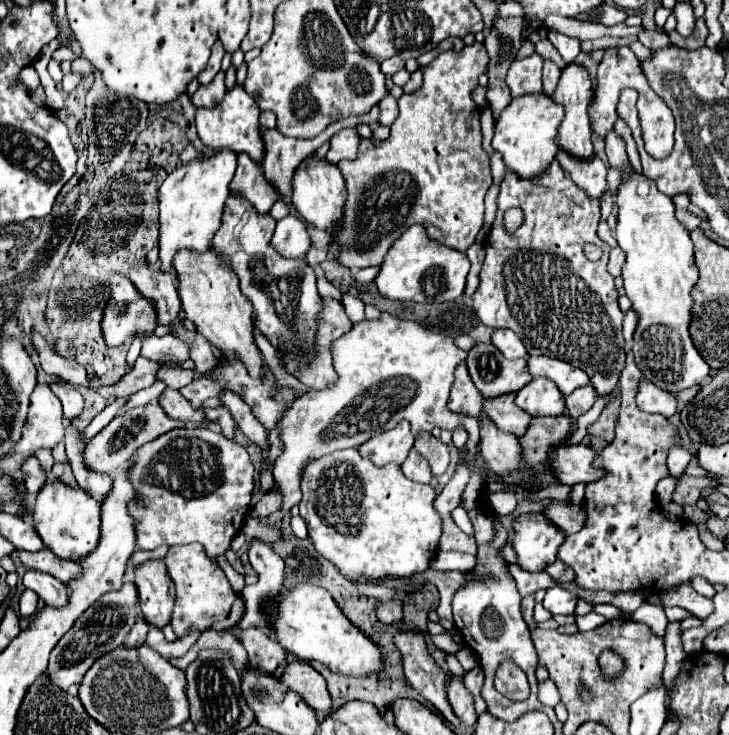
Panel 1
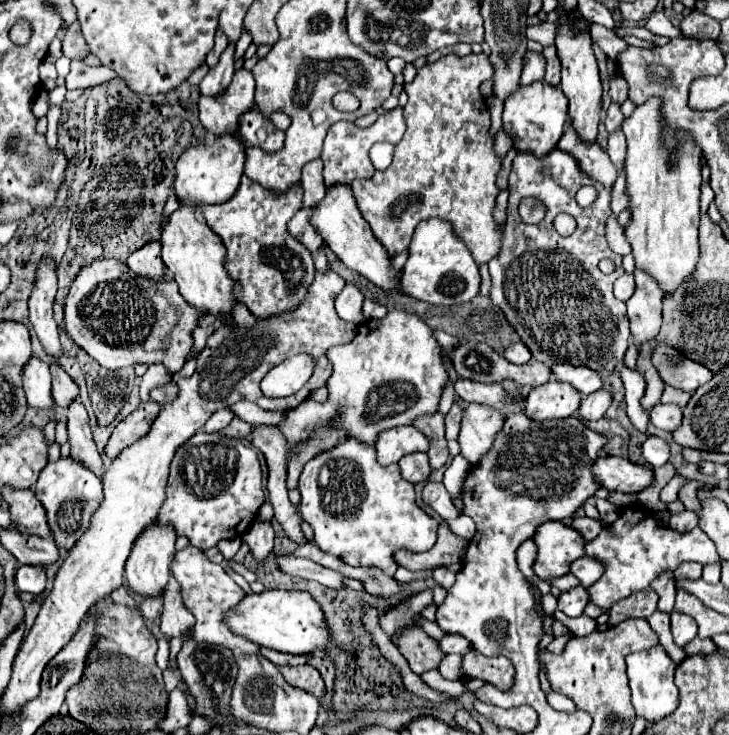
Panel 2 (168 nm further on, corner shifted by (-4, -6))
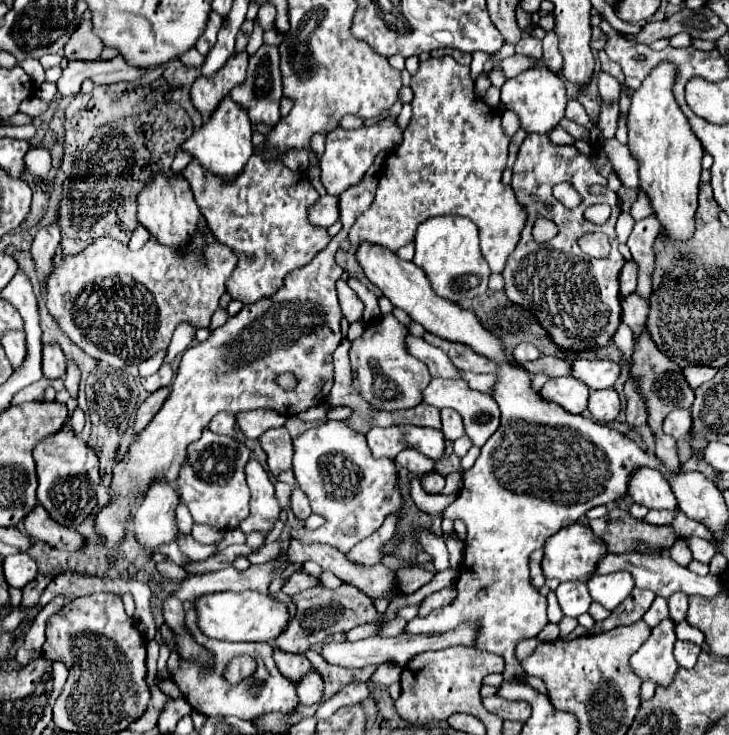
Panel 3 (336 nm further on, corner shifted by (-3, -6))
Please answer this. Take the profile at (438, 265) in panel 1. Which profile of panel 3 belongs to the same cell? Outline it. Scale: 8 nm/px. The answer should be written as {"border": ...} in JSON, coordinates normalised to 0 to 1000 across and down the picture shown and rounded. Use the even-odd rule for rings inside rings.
{"border":[[[634,294],[590,297],[573,307],[568,332],[571,332],[571,346],[565,356],[584,370],[601,403],[615,405],[620,411],[634,411],[661,403],[669,395],[669,378],[675,370],[658,343],[656,310],[647,299]]]}

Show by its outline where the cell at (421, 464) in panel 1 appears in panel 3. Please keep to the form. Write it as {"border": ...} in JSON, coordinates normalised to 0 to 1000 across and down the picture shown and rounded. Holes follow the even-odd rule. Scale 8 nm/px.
{"border":[[[568,610],[551,612],[551,615],[543,620],[543,626],[546,626],[554,637],[560,637],[565,645],[571,645],[571,648],[582,648],[582,645],[590,642],[590,639],[595,637],[595,631],[598,631],[595,626],[573,618]]]}

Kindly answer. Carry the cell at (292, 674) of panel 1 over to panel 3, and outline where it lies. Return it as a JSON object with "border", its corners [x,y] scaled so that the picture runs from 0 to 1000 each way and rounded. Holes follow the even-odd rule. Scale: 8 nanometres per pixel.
{"border":[[[376,882],[376,898],[381,912],[401,928],[409,928],[425,909],[425,898],[417,890],[398,890],[398,887],[387,887],[384,882]]]}

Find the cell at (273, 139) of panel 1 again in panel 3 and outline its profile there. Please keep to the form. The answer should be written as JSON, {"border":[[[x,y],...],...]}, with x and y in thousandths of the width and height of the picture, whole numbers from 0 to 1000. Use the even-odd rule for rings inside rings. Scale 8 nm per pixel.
{"border":[[[359,60],[351,68],[351,73],[343,76],[337,109],[335,114],[326,114],[326,120],[316,125],[316,133],[340,147],[343,163],[359,163],[365,169],[379,169],[384,163],[381,144],[387,133],[387,101],[384,101],[384,87],[381,87],[381,63]]]}

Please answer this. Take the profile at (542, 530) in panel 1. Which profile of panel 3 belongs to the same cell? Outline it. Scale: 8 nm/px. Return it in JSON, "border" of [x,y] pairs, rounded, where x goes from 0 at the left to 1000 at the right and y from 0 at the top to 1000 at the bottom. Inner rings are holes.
{"border":[[[782,713],[776,718],[771,718],[768,724],[763,724],[763,729],[754,729],[754,735],[749,735],[746,743],[746,762],[743,762],[743,776],[749,786],[763,786],[768,792],[807,792],[815,781],[815,773],[820,767],[820,762],[826,762],[826,756],[834,754],[831,740],[826,740],[826,735],[820,735],[820,729],[815,729],[812,718],[798,716],[798,713]]]}

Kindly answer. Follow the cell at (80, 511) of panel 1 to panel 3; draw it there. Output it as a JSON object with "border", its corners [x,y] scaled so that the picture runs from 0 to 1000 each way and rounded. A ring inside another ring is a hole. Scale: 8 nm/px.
{"border":[[[80,585],[47,607],[47,629],[52,642],[52,680],[69,702],[88,716],[107,716],[132,688],[132,661],[137,659],[134,620],[102,585]]]}

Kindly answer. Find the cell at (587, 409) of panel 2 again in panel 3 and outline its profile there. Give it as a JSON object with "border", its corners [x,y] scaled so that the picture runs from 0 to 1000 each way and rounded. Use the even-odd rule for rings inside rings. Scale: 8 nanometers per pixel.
{"border":[[[842,528],[809,533],[807,558],[815,566],[815,571],[820,571],[820,574],[826,574],[826,577],[840,574],[850,561],[850,539],[848,539],[848,533]]]}

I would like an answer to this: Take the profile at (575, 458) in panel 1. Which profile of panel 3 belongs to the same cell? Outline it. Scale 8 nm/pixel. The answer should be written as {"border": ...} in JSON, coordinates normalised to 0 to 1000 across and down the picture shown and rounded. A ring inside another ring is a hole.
{"border":[[[878,637],[864,650],[861,675],[867,683],[886,688],[889,694],[930,694],[927,678],[903,639]]]}

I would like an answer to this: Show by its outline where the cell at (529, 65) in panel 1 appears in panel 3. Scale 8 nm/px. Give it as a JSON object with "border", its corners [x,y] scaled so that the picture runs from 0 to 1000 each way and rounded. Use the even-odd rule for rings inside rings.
{"border":[[[719,49],[711,60],[708,60],[708,71],[711,73],[722,73],[730,79],[743,79],[743,54],[733,52],[733,49]]]}

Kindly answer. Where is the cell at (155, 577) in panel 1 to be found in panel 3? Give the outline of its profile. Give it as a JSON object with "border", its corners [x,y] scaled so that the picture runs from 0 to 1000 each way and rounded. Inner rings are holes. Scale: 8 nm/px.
{"border":[[[217,650],[211,659],[206,659],[181,710],[184,727],[198,748],[209,748],[217,740],[241,735],[241,688],[244,669],[239,669],[236,656]]]}

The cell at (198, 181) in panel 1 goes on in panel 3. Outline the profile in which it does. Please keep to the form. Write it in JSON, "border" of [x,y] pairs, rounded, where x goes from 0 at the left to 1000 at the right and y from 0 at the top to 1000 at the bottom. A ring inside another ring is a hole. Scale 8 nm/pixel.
{"border":[[[313,131],[299,141],[299,147],[288,155],[285,163],[280,163],[277,174],[266,177],[266,182],[252,193],[252,201],[269,212],[277,226],[288,234],[294,234],[296,239],[316,245],[324,237],[332,234],[332,229],[337,226],[340,215],[346,212],[348,201],[346,201],[346,171],[343,171],[343,161],[337,147],[332,147],[329,141],[321,141]]]}

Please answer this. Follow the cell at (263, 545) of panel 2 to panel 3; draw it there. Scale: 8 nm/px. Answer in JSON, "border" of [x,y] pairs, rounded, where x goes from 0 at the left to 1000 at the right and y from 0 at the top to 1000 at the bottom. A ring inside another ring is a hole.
{"border":[[[346,623],[337,631],[337,650],[340,664],[346,669],[346,680],[343,680],[343,702],[332,707],[329,718],[335,727],[340,724],[365,727],[376,718],[376,710],[381,707],[384,699],[384,686],[376,669],[376,653],[351,623]]]}

